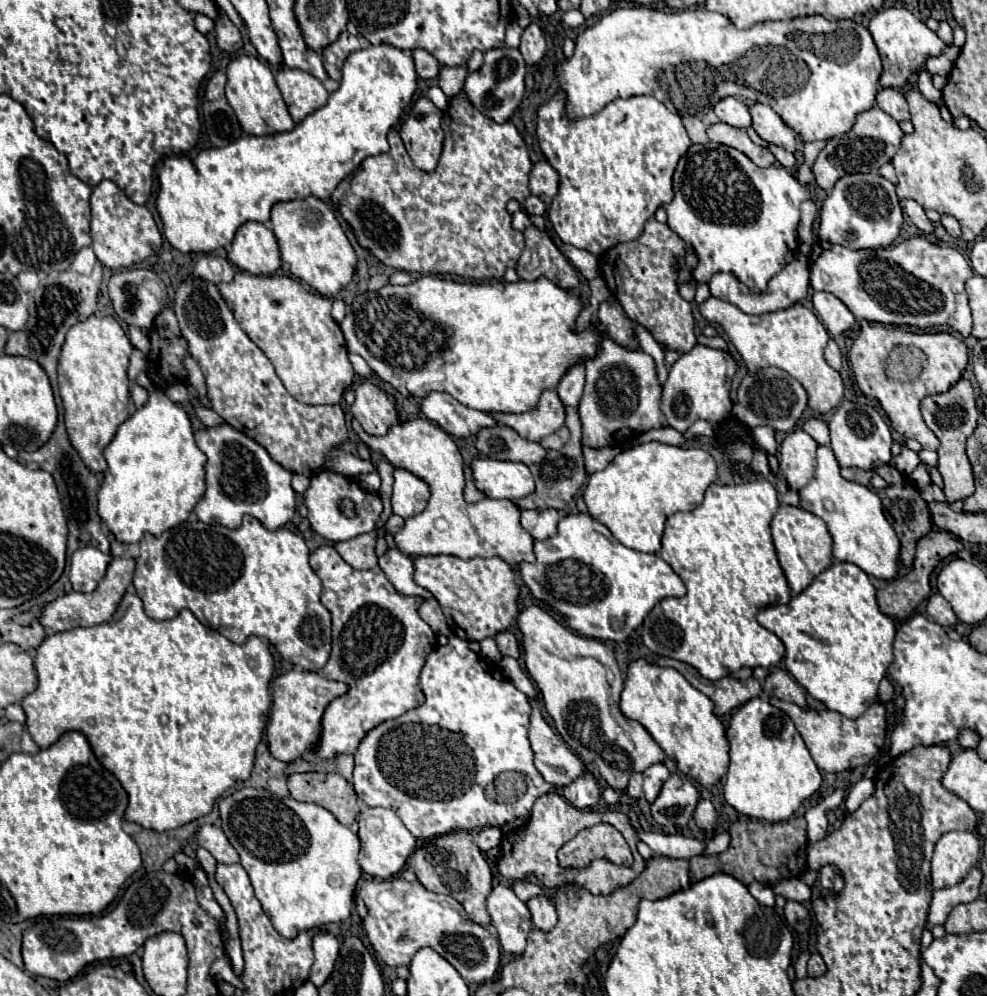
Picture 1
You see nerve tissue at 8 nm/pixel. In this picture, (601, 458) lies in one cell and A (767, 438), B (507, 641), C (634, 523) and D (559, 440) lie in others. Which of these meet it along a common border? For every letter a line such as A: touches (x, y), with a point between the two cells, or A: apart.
A: apart
B: apart
C: touches (608, 464)
D: apart

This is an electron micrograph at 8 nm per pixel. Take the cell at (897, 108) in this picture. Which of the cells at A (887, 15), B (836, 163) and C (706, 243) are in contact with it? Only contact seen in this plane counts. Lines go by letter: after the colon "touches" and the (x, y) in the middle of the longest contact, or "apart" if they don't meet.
A: touches (890, 87)
B: touches (887, 113)
C: apart

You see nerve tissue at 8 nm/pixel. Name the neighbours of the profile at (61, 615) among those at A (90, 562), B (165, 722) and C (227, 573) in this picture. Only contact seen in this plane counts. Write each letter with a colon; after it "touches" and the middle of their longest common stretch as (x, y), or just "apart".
A: touches (99, 581)
B: touches (96, 624)
C: touches (134, 571)

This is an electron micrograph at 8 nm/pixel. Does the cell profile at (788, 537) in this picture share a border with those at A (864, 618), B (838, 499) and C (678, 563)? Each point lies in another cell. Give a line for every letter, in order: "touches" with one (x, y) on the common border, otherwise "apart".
A: touches (813, 579)
B: touches (825, 524)
C: touches (776, 552)

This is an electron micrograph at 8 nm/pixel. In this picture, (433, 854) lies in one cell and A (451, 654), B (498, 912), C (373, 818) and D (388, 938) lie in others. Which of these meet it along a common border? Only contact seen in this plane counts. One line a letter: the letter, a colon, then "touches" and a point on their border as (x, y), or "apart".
A: touches (447, 832)
B: touches (487, 907)
C: touches (411, 853)
D: touches (455, 900)

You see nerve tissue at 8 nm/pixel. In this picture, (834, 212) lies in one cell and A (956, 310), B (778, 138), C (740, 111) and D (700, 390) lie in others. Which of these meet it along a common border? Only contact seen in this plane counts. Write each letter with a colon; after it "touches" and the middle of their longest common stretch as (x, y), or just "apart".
A: touches (855, 249)
B: apart
C: apart
D: apart

